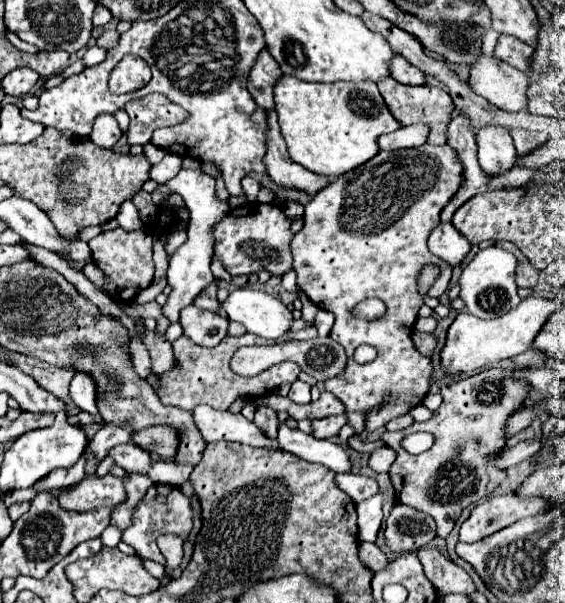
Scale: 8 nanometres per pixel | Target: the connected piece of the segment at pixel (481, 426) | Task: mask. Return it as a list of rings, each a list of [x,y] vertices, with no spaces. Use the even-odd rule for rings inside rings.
[[[493,367],[441,387],[443,403],[437,411],[433,411],[429,421],[413,423],[399,433],[385,431],[381,441],[397,453],[389,469],[389,481],[395,489],[397,501],[431,515],[437,523],[437,535],[447,537],[467,505],[487,497],[507,479],[505,469],[489,467],[487,461],[505,449],[505,425],[509,417],[523,405],[527,393],[527,379],[505,375],[505,369]],[[415,431],[429,431],[435,437],[435,443],[425,453],[409,455],[399,443],[405,435]]]

